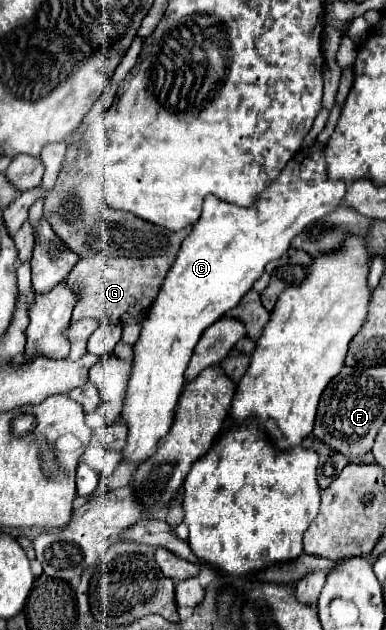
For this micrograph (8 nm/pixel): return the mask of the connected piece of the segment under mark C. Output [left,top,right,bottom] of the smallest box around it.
[121,140,347,466]

